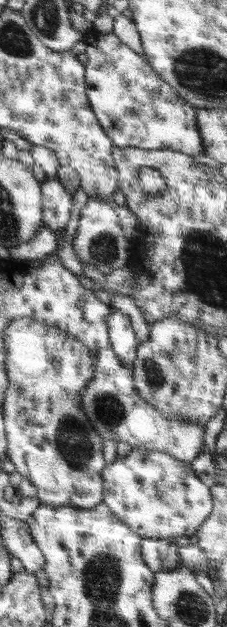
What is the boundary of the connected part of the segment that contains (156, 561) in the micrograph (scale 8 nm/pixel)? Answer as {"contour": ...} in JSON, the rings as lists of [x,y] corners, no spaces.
{"contour":[[[143,538],[141,553],[143,561],[155,574],[183,567],[179,557],[179,547],[173,539]]]}

